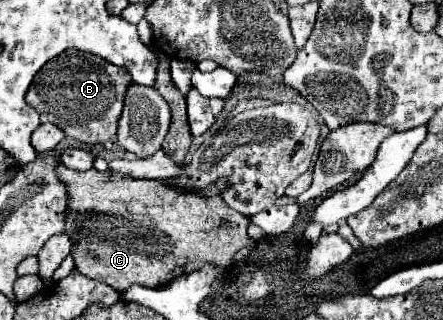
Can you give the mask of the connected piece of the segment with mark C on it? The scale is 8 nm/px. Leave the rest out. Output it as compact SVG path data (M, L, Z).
M65 165L59 175L71 197L67 235L79 241L71 251L75 267L117 291L135 281L141 281L143 287L159 287L209 263L229 269L239 249L255 247L247 235L249 219L235 213L219 195L201 197L165 181L133 179L97 169L73 171Z

